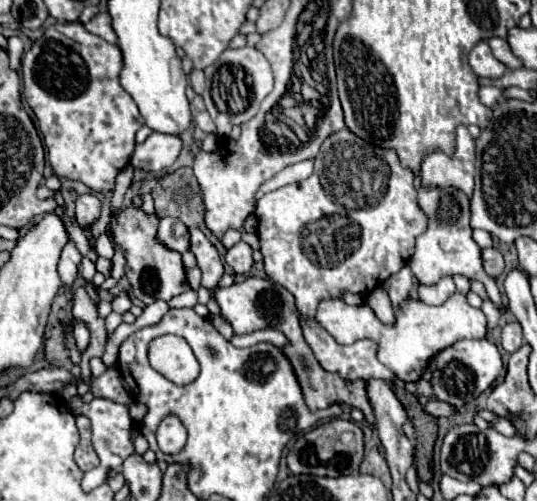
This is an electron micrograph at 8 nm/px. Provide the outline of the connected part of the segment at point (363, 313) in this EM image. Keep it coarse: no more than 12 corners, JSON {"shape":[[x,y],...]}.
{"shape":[[459,291],[441,305],[407,297],[395,323],[367,303],[321,299],[315,321],[341,345],[375,341],[403,381],[455,341],[487,337]]}

